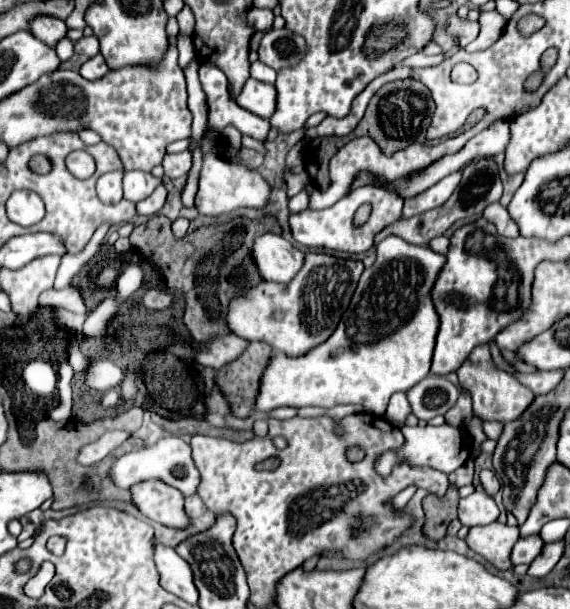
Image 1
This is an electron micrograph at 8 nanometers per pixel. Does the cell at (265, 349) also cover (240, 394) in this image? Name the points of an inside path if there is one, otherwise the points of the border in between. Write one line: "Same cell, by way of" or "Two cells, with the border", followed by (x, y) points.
Same cell, by way of (250, 373)

